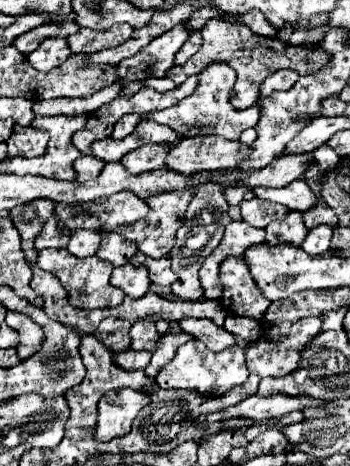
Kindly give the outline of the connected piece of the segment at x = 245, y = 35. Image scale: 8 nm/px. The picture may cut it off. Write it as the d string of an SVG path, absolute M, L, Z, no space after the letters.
M212 19L202 27L202 37L204 37L204 45L202 49L190 57L184 65L174 65L168 71L168 77L180 85L186 81L188 75L196 75L204 69L204 65L212 63L212 59L222 59L226 63L230 63L230 67L238 73L238 79L232 87L230 93L230 103L236 109L248 109L252 105L256 105L258 97L260 97L260 85L262 81L272 73L272 71L280 71L280 69L292 69L298 75L312 75L316 71L320 71L332 55L328 55L328 51L324 51L320 45L318 47L306 47L306 45L288 45L280 39L270 39L270 37L260 37L260 35L252 35L252 31L244 25L238 23L228 23L224 19Z

